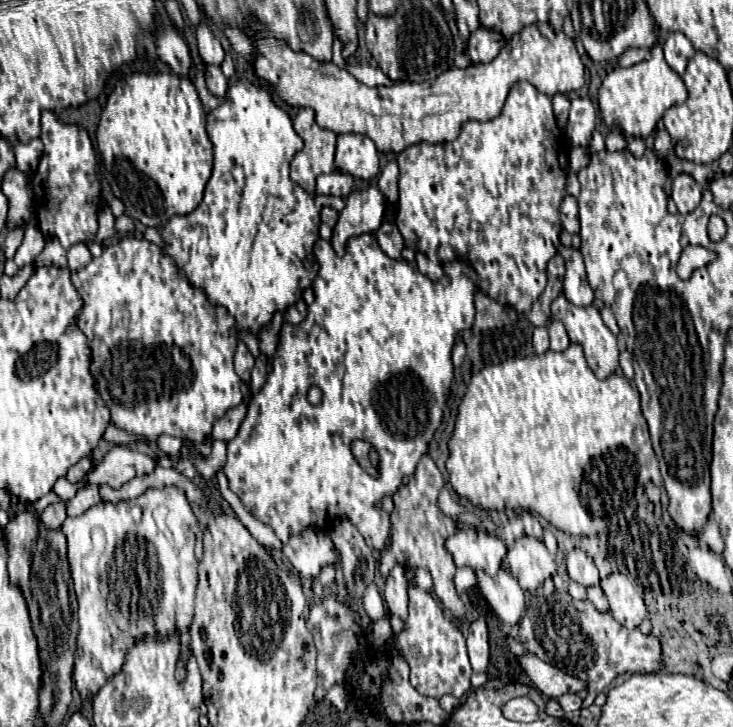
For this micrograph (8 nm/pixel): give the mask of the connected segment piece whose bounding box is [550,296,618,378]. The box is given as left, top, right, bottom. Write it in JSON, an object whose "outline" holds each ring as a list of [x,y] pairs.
{"outline":[[[558,296],[554,302],[552,302],[552,314],[550,314],[550,320],[558,320],[564,324],[568,336],[570,336],[570,342],[576,342],[584,348],[584,354],[586,354],[586,360],[588,360],[588,366],[592,368],[592,372],[598,376],[598,378],[608,378],[612,372],[618,370],[618,346],[616,346],[616,336],[606,328],[606,324],[602,322],[602,316],[600,312],[594,308],[594,306],[584,306],[584,308],[578,308],[574,304],[570,304],[564,296]]]}

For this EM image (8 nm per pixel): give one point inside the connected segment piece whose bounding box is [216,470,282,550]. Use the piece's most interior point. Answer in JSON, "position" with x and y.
{"position":[264,534]}

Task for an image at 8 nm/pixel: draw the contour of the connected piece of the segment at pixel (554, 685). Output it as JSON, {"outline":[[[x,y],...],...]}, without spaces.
{"outline":[[[522,654],[516,656],[520,668],[524,670],[524,674],[532,680],[532,684],[548,698],[560,698],[566,692],[580,692],[582,688],[586,688],[586,682],[564,674],[562,670],[554,668],[552,664],[546,664],[544,660],[540,660],[536,654]]]}

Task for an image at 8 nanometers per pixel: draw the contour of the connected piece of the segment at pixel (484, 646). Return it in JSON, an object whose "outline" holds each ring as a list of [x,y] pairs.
{"outline":[[[485,616],[470,624],[468,632],[468,656],[474,672],[484,672],[488,666],[488,630],[486,630]]]}

